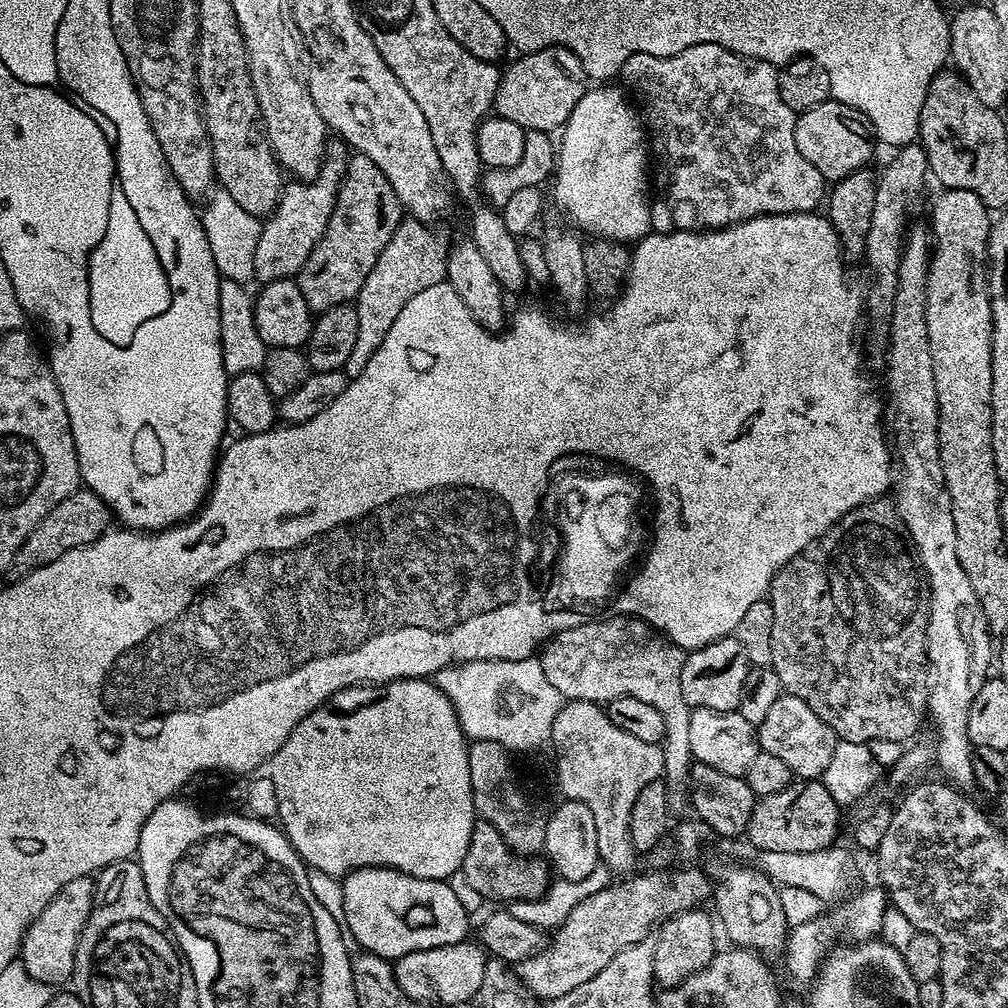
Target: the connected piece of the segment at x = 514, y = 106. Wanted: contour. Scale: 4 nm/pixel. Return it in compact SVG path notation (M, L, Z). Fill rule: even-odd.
M543 48L515 57L517 60L503 69L494 101L495 115L510 118L530 132L549 134L563 129L574 106L589 90L590 81L582 62L565 48Z

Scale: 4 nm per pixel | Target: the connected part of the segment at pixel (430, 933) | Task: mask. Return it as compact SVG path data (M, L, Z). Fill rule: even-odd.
M354 868L342 880L344 917L350 925L348 936L356 939L363 951L373 952L389 962L401 960L414 950L434 950L451 944L463 944L468 936L468 912L460 896L443 880L414 878L397 868Z

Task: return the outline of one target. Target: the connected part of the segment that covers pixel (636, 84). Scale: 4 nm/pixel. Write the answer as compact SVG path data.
M699 44L682 50L682 54L673 56L655 56L654 54L634 54L626 58L622 66L619 79L628 83L627 91L634 97L639 111L642 113L643 123L646 125L647 135L650 137L650 152L654 157L654 199L652 205L652 228L657 232L703 232L713 228L728 228L743 220L755 216L777 216L791 212L811 212L821 207L826 196L826 181L813 164L806 162L798 151L798 142L794 142L794 126L797 113L782 102L782 94L778 94L777 65L743 56L737 52L726 50L717 44Z

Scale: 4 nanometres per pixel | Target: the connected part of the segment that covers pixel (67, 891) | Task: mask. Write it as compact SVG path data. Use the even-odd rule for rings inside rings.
M92 876L74 878L74 882L66 882L66 886L54 894L46 910L42 910L42 914L38 914L38 918L34 918L32 925L24 931L19 959L26 966L30 978L53 986L67 985L71 981L80 935L95 903L96 886Z

